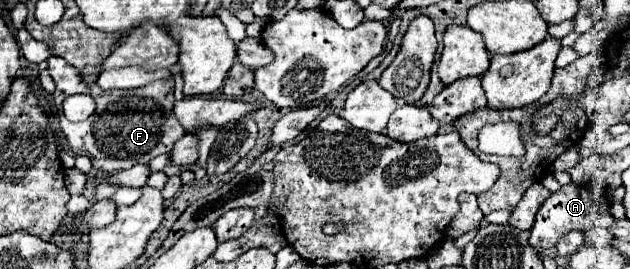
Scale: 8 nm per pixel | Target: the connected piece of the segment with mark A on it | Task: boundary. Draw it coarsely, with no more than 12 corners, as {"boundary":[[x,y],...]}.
{"boundary":[[569,183],[537,213],[529,243],[551,249],[579,229],[611,247],[614,218],[603,189]]}

